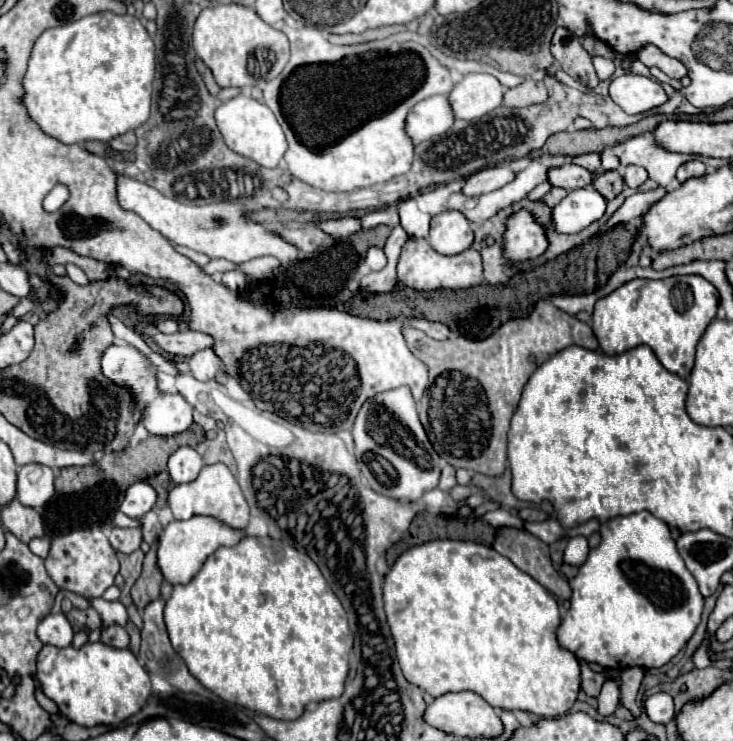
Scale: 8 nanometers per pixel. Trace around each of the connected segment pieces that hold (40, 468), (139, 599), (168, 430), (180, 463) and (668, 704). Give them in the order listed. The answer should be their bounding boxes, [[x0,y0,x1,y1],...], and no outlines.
[[16,464,54,506],[132,542,162,610],[100,344,194,436],[168,446,204,484],[646,694,676,724]]

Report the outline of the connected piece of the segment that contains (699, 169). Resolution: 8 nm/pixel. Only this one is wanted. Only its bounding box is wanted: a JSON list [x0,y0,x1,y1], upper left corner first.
[678,162,706,182]

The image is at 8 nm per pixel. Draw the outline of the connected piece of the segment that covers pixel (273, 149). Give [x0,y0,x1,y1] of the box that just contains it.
[216,94,288,168]

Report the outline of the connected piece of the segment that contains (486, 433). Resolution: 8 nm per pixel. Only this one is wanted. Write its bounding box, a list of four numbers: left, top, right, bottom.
[402,300,598,476]

